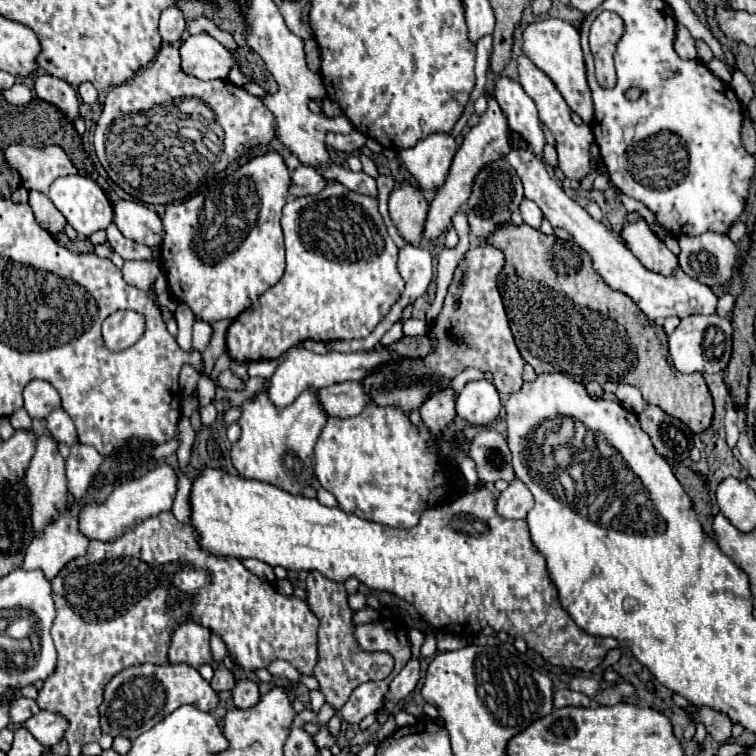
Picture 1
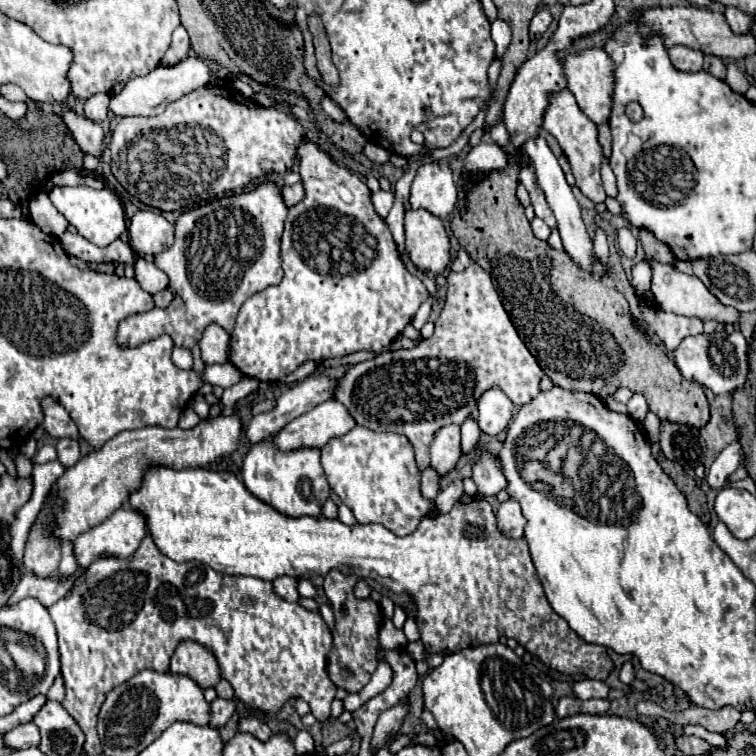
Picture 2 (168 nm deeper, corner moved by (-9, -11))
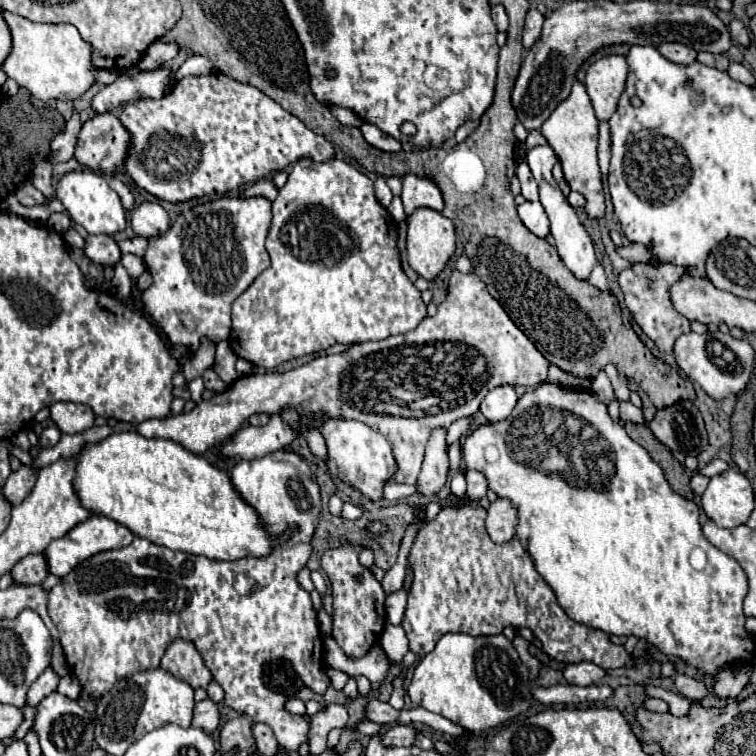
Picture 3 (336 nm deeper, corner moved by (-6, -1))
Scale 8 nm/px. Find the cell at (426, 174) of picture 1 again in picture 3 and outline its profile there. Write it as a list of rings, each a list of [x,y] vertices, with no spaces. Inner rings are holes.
[[[407,174],[403,178],[403,194],[401,194],[405,214],[409,216],[415,208],[425,206],[433,208],[437,212],[443,210],[443,194],[439,186],[427,178],[427,176],[417,176],[417,174]]]

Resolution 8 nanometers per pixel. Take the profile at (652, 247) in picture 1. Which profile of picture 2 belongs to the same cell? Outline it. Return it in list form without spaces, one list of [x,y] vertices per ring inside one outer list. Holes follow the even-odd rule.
[[[648,262],[648,264],[652,268],[650,292],[654,294],[654,298],[662,310],[680,314],[680,316],[688,316],[688,318],[696,316],[702,322],[706,322],[706,320],[714,320],[720,324],[738,324],[740,322],[740,312],[736,308],[728,308],[726,304],[720,304],[720,300],[716,300],[716,296],[712,296],[712,292],[696,276],[682,274],[672,264],[658,264],[658,262]]]

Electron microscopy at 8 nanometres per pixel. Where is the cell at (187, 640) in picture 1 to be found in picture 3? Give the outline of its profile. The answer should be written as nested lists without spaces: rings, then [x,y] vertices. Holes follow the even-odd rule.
[[[173,640],[161,658],[161,668],[189,682],[193,688],[207,688],[213,680],[211,670],[205,666],[199,650],[189,640]]]

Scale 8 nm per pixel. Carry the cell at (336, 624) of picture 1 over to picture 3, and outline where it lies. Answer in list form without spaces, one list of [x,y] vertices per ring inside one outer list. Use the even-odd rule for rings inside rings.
[[[343,546],[327,550],[321,558],[321,566],[331,582],[333,590],[333,638],[345,652],[345,656],[357,660],[363,658],[377,642],[385,628],[385,592],[373,578],[371,570],[363,568],[357,560],[359,548]]]

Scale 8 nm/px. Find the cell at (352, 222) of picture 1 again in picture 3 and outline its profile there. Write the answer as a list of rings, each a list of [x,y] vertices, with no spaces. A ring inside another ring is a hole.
[[[299,160],[273,202],[273,224],[267,236],[271,266],[233,302],[231,348],[255,366],[273,370],[281,362],[327,350],[333,344],[385,340],[413,330],[427,314],[421,292],[401,268],[397,226],[373,192],[373,180],[345,160]]]

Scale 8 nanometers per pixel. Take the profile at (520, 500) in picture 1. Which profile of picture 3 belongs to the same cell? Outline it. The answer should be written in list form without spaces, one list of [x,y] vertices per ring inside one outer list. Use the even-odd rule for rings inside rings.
[[[497,498],[487,510],[487,534],[493,542],[503,544],[515,536],[517,508],[507,498]]]

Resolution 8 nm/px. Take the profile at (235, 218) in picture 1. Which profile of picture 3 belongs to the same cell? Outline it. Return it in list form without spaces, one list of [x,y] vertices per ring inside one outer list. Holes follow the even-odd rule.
[[[225,196],[203,202],[177,216],[175,224],[161,236],[149,238],[149,248],[143,256],[147,270],[153,276],[153,286],[141,294],[143,310],[163,330],[171,344],[179,344],[195,352],[203,336],[213,342],[227,340],[231,332],[231,304],[249,288],[249,284],[271,266],[265,250],[265,238],[271,226],[271,200],[263,196]]]

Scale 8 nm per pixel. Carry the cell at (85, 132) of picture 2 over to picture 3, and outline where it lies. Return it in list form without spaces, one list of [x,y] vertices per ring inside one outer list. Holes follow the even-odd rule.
[[[95,114],[81,128],[75,158],[95,172],[111,176],[129,150],[129,132],[113,114]]]

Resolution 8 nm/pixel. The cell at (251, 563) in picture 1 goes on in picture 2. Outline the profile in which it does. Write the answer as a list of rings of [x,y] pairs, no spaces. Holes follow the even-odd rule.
[[[280,576],[274,580],[274,592],[278,596],[282,596],[288,602],[298,602],[300,594],[298,594],[298,578],[292,576]]]

